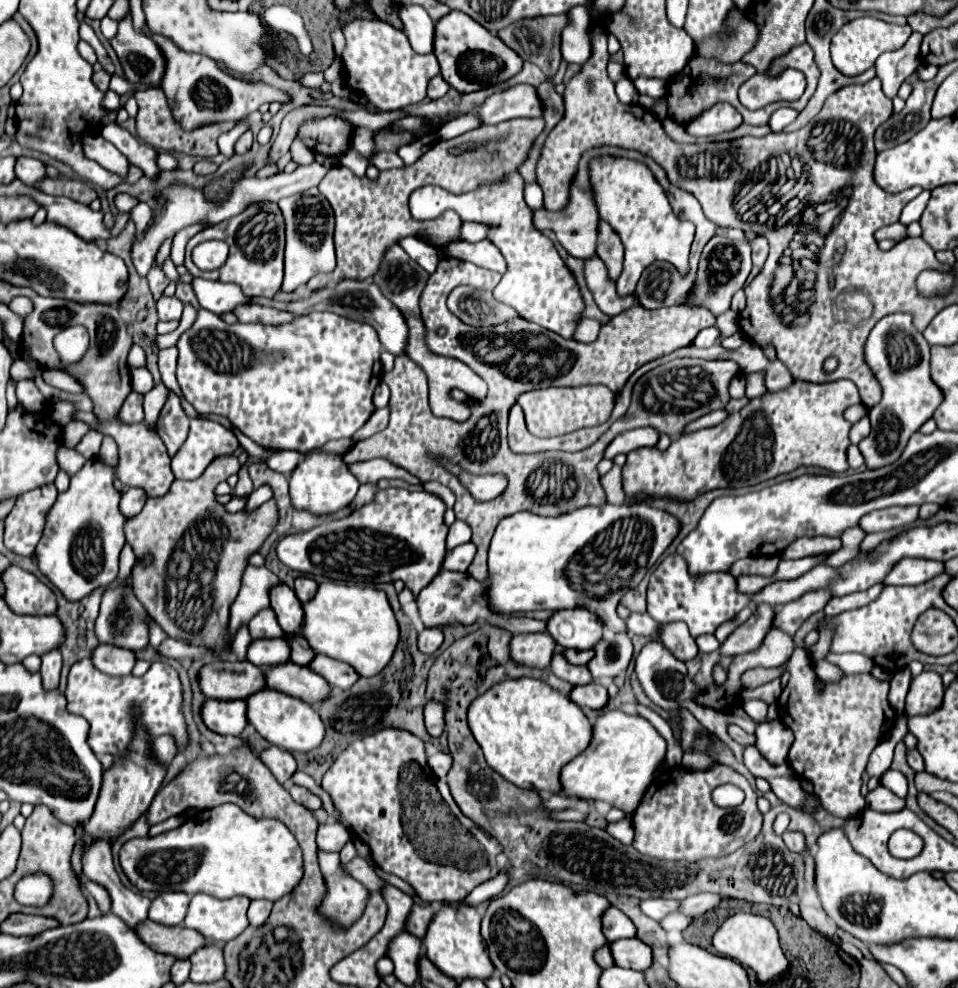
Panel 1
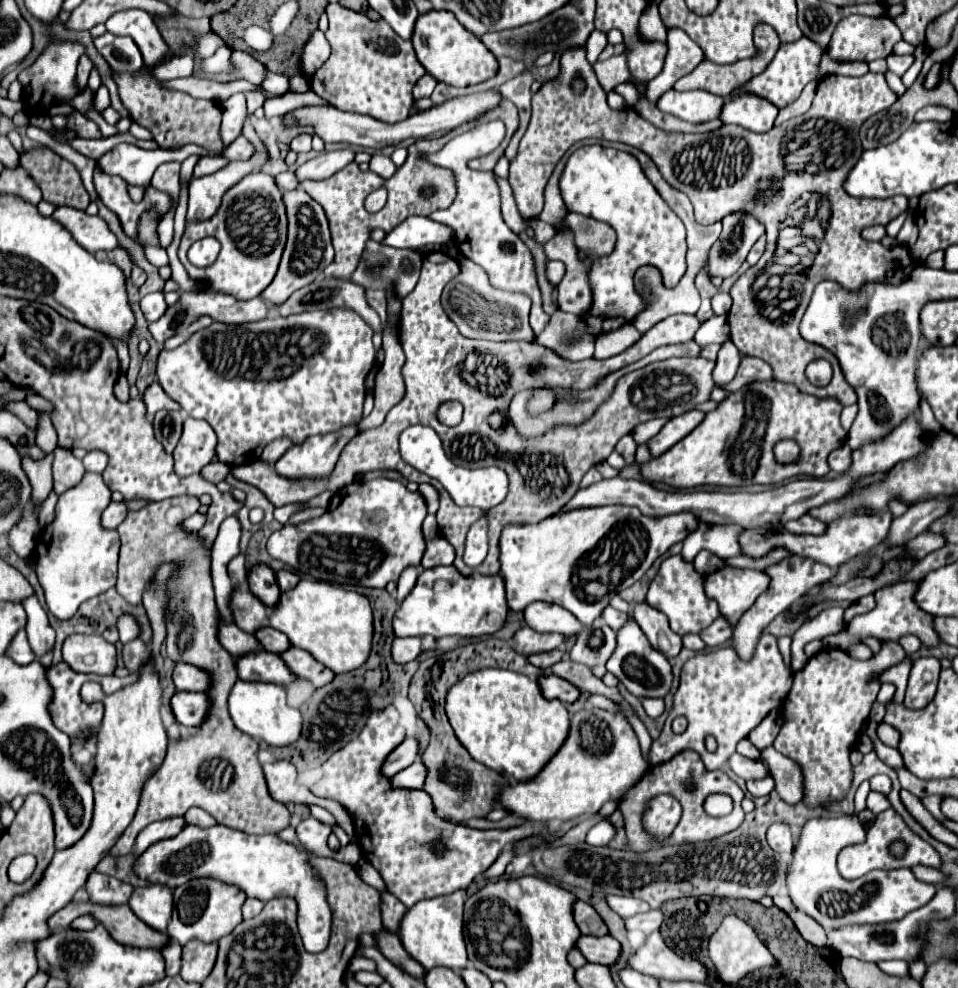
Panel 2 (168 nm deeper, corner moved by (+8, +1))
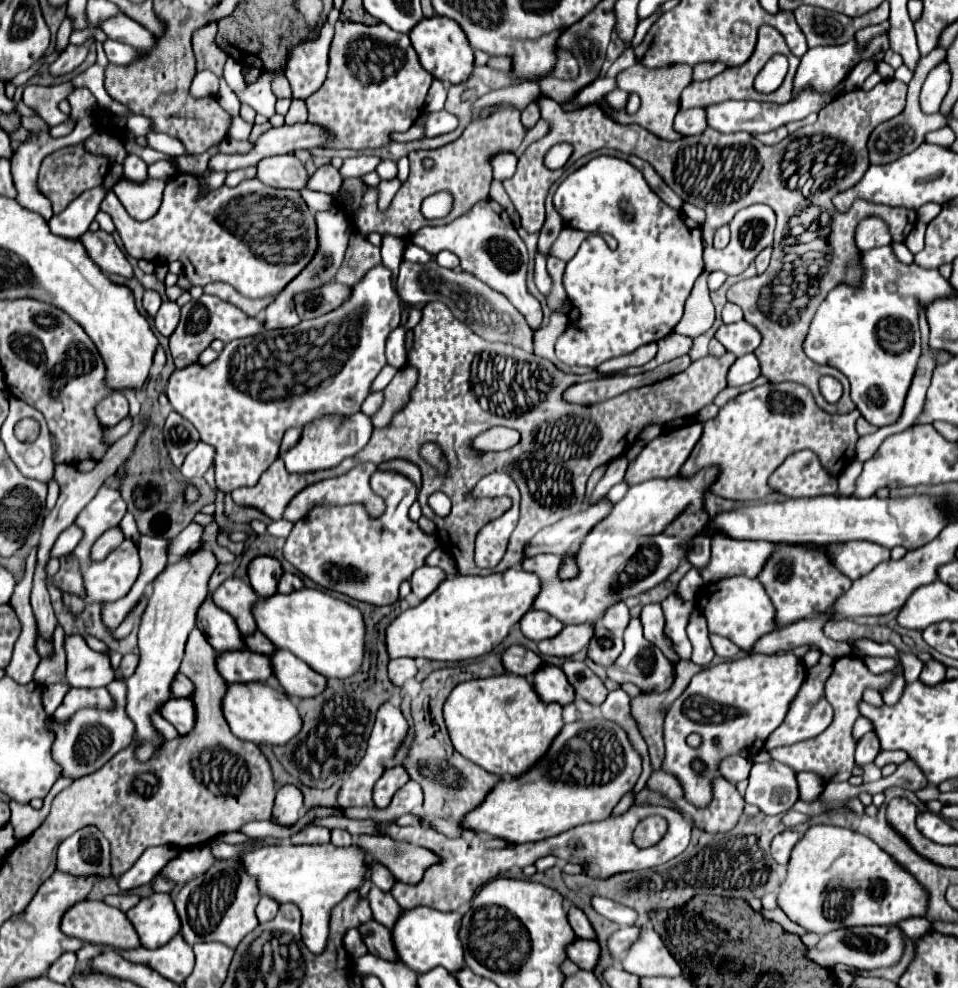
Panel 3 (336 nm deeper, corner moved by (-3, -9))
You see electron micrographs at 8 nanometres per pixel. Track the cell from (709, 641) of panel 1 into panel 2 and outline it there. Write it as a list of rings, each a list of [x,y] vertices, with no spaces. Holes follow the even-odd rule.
[[[686,634],[682,640],[684,640],[684,648],[688,648],[688,650],[694,650],[694,652],[706,650],[706,644],[704,644],[702,638],[696,636],[696,634]]]

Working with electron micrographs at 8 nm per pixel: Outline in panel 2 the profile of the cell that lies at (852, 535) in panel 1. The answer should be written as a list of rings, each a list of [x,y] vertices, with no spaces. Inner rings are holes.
[[[808,514],[786,524],[786,528],[790,528],[790,532],[798,532],[798,534],[824,534],[826,532],[826,524]]]

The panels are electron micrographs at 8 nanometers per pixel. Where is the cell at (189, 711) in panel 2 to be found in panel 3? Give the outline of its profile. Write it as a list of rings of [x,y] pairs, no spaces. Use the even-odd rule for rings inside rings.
[[[171,698],[163,708],[159,708],[159,714],[175,726],[175,730],[183,736],[191,732],[195,724],[195,708],[189,698]]]

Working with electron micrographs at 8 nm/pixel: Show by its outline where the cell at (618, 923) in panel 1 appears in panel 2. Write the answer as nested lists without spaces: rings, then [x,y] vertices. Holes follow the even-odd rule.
[[[578,900],[574,906],[574,920],[582,934],[590,934],[590,936],[606,936],[608,934],[608,926],[600,918],[600,914],[582,900]]]

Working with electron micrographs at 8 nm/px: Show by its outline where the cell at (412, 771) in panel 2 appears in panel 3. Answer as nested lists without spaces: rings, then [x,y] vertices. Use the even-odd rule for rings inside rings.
[[[409,780],[405,786],[401,786],[391,804],[384,809],[350,807],[344,810],[344,815],[351,819],[371,819],[384,824],[403,816],[403,814],[415,814],[421,810],[423,804],[423,792],[419,792],[419,784]]]

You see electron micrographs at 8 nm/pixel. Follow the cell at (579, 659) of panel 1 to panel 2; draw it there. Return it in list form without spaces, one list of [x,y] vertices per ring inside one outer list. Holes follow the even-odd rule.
[[[552,650],[552,652],[544,652],[544,654],[532,654],[528,660],[534,664],[534,666],[538,666],[538,668],[542,668],[542,670],[550,670],[556,662],[560,662],[562,658],[564,658],[564,650]]]

